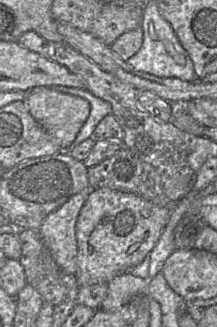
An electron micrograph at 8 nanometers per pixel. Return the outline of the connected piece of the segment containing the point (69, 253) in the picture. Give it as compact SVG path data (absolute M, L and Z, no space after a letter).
M86 192L72 195L63 205L46 216L38 232L57 265L68 274L77 271L75 225Z

